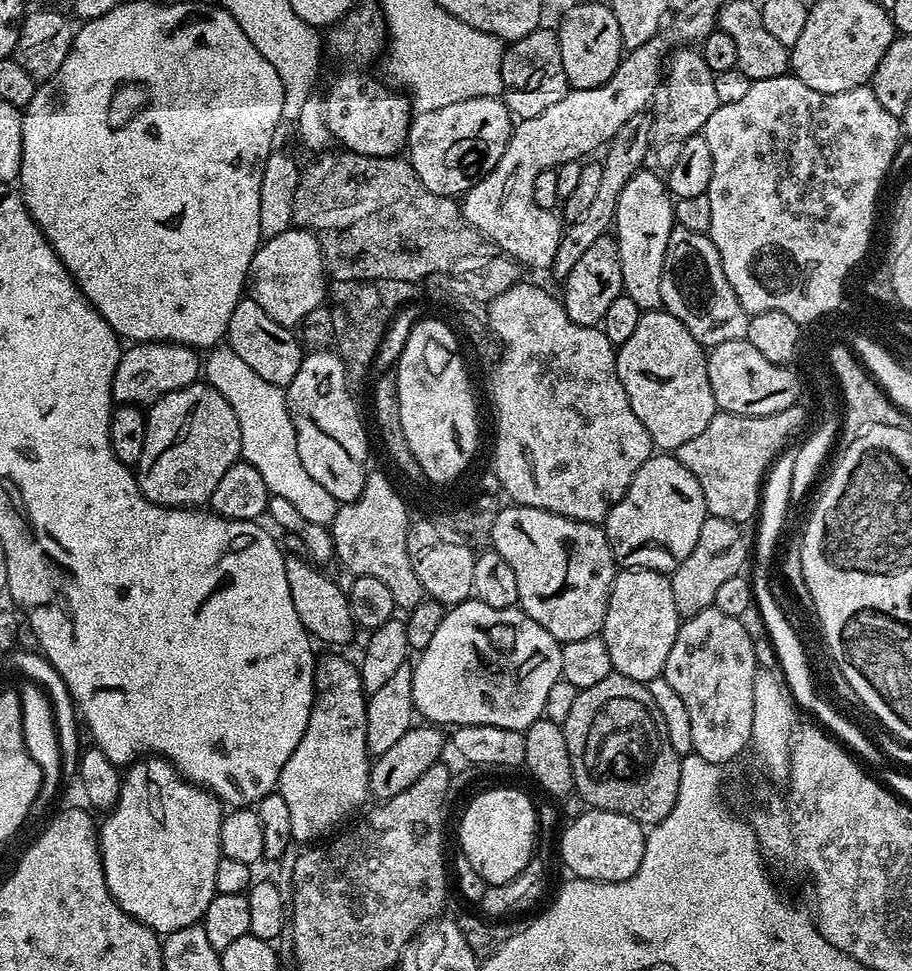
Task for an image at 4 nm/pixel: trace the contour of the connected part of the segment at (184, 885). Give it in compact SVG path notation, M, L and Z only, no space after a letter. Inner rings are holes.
M149 754L127 765L120 782L118 802L98 824L106 886L118 906L157 934L201 923L206 906L210 906L217 894L214 874L222 855L220 831L225 815L225 805L217 796L199 784L188 783L169 760Z

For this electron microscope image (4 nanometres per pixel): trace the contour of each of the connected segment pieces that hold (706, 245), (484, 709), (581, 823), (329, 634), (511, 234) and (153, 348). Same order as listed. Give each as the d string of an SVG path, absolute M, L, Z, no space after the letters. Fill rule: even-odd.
M681 224L673 227L671 246L666 250L660 303L663 311L674 314L705 349L747 337L749 313L744 311L742 302L738 302L738 294L734 294L730 282L726 282L712 237L686 230Z
M475 598L466 599L461 604L453 604L445 611L442 626L438 626L438 631L435 632L434 639L430 641L430 646L426 646L423 652L419 653L417 660L420 661L415 661L412 669L414 674L414 694L412 697L416 703L417 713L421 717L424 715L428 719L425 721L436 726L445 726L444 724L452 724L451 726L477 724L478 726L502 726L503 728L513 728L523 732L535 720L543 717L546 698L550 694L551 688L554 687L554 682L558 682L562 678L561 647L560 641L555 640L546 630L542 630L542 626L538 626L538 622L534 622L534 618L530 618L525 612L521 612L519 607L495 608L494 606L486 606L486 602Z
M601 808L586 810L577 820L568 820L568 829L560 836L560 856L564 864L569 868L573 877L582 880L601 880L604 884L610 882L622 882L630 878L638 870L638 866L644 857L645 825L640 824L634 818L617 812L607 812Z
M288 554L284 557L290 599L294 602L294 611L297 612L302 626L317 641L325 640L328 644L350 643L352 635L358 632L358 625L350 614L347 591L343 587L339 588L326 573L319 572L312 564L307 564L304 558L300 554Z
M569 90L554 106L542 110L542 114L520 120L513 127L506 154L498 158L498 166L462 197L462 211L468 224L478 229L503 255L521 265L551 269L562 233L562 220L555 211L542 210L534 202L534 178L542 170L557 169L571 160L583 161L588 155L588 134L572 134L572 91Z
M132 344L121 351L118 370L114 370L112 398L117 405L151 406L166 394L197 383L201 376L201 353L187 344Z

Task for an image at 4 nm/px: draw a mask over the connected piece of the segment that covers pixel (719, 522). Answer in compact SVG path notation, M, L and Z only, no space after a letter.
M705 515L702 522L702 530L698 530L698 542L694 542L694 550L686 554L686 562L682 562L670 573L672 589L674 590L674 604L678 606L681 617L687 618L698 614L702 610L711 608L714 605L714 594L718 594L728 579L741 575L745 571L744 563L750 560L750 540L744 537L745 529L739 524L730 522L726 518Z

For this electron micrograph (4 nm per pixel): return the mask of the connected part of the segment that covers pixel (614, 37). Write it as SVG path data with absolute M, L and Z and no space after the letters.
M607 3L574 5L558 27L558 35L569 89L602 86L602 82L609 80L618 70L626 52L622 30L618 30L618 18L614 18Z

